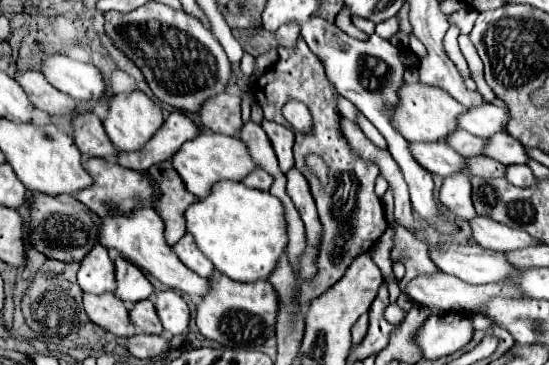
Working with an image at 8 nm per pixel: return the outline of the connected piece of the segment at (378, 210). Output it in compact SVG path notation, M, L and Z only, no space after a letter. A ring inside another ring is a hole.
M303 37L297 39L293 47L279 47L279 61L265 71L265 75L255 83L251 89L255 93L255 101L261 105L265 119L285 125L285 119L281 115L281 107L287 103L289 97L303 101L311 115L313 115L313 135L305 139L295 139L295 167L307 177L311 195L317 203L319 219L323 223L323 239L321 239L321 253L319 253L319 273L317 281L303 283L301 297L309 305L313 297L335 285L345 269L351 265L351 261L369 251L373 243L385 233L387 221L385 211L379 205L379 197L375 195L375 177L379 175L377 165L371 161L365 161L349 149L349 143L345 141L345 135L341 133L341 115L337 111L337 97L339 93L333 89L333 83L325 75L325 67L321 65L321 59L307 47ZM317 153L321 155L329 165L329 185L321 187L319 181L309 173L305 167L305 155Z

